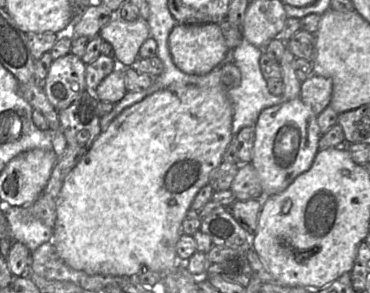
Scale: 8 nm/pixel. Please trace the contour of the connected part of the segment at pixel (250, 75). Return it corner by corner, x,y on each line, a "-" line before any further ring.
244,38
240,45
232,49
233,61
241,72
241,82
239,86
232,89
225,89
233,109
232,133
234,136
246,126
254,127
258,116
263,109
285,102
282,95
273,95
268,90
267,79
262,75
259,65
262,53
263,49
249,43

